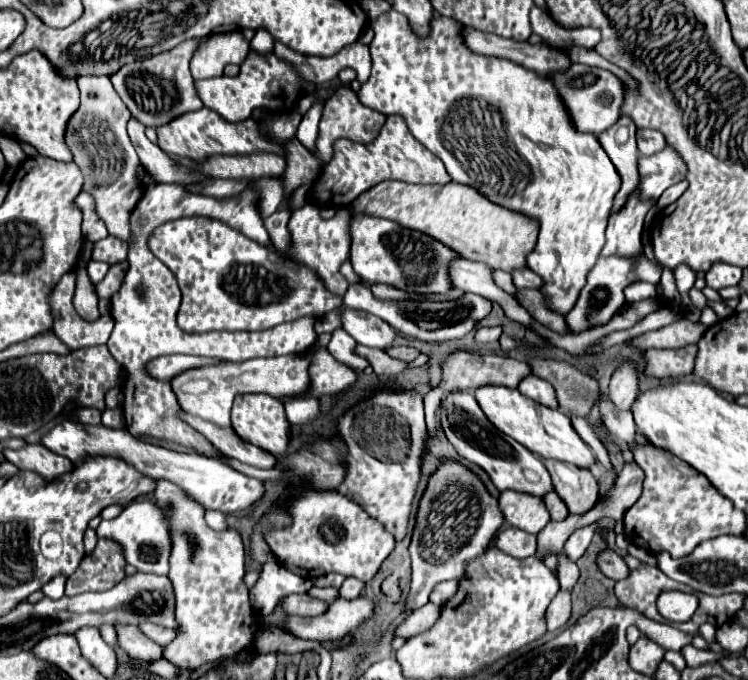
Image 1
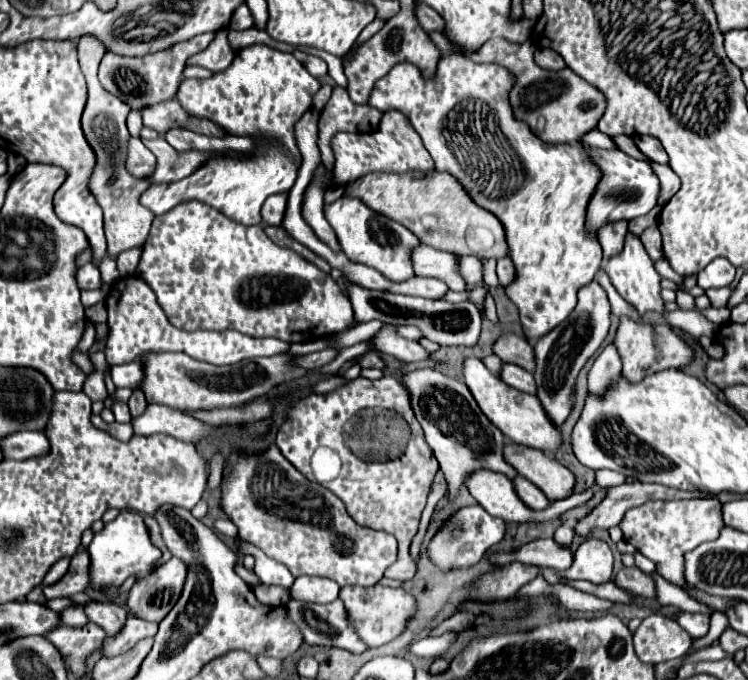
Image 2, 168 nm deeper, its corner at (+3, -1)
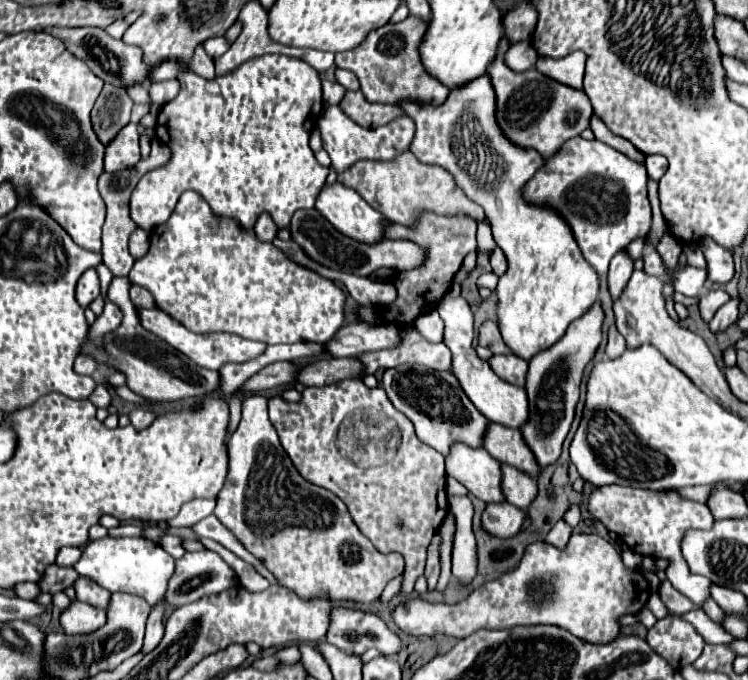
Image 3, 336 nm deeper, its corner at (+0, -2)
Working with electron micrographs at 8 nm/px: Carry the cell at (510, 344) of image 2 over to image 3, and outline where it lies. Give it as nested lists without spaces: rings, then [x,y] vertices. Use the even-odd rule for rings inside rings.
[[[485,322],[479,330],[479,346],[489,348],[493,354],[511,354],[511,350],[507,348],[507,344],[501,338],[499,326],[497,322]]]

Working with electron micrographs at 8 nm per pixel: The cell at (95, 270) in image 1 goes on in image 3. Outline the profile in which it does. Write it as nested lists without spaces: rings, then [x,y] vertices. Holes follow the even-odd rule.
[[[89,268],[87,272],[83,272],[79,284],[77,284],[77,302],[87,308],[95,298],[99,296],[99,278],[95,268]]]

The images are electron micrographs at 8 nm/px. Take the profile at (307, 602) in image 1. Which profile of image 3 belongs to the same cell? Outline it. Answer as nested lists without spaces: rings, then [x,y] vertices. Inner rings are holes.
[[[343,606],[331,608],[329,630],[325,634],[325,642],[337,646],[343,652],[351,652],[351,654],[357,654],[357,656],[361,656],[369,648],[377,648],[385,656],[395,656],[401,650],[399,636],[393,634],[377,614],[363,612],[363,610],[357,610],[357,608],[343,608]]]

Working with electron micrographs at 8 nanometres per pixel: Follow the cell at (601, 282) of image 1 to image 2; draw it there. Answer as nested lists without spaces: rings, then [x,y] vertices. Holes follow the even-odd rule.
[[[592,281],[578,291],[578,305],[568,317],[568,323],[564,321],[560,327],[556,327],[554,331],[550,331],[548,335],[534,343],[536,361],[534,379],[538,387],[536,397],[542,403],[546,415],[554,419],[556,427],[562,427],[562,423],[568,419],[572,411],[572,393],[578,373],[606,339],[608,327],[610,327],[610,303],[606,291],[598,285],[598,281]]]

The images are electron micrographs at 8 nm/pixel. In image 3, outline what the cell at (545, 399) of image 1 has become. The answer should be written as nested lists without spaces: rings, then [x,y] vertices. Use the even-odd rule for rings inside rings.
[[[515,354],[509,356],[493,356],[489,360],[491,370],[505,382],[515,384],[515,386],[525,386],[527,380],[527,362]]]

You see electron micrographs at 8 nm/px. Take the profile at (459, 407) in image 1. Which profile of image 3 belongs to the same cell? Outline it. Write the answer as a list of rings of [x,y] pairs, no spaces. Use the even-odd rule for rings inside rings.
[[[397,366],[385,370],[381,386],[385,388],[393,406],[415,424],[417,436],[443,456],[449,456],[451,446],[457,442],[469,448],[483,448],[489,420],[477,412],[451,372],[437,372],[423,366]]]

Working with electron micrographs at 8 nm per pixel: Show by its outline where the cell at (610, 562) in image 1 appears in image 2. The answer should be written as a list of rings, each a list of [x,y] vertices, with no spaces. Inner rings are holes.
[[[624,567],[618,575],[616,575],[616,581],[614,581],[618,587],[638,595],[638,597],[644,597],[644,599],[656,599],[656,585],[654,585],[654,579],[646,573],[642,573],[640,569],[628,569]]]

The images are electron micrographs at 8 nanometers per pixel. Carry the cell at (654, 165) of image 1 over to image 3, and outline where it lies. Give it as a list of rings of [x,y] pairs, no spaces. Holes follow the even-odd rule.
[[[581,136],[567,140],[557,156],[545,162],[535,180],[525,186],[525,200],[547,204],[567,218],[585,260],[597,270],[599,278],[607,278],[609,260],[617,250],[625,248],[633,238],[645,236],[651,226],[645,166],[599,140],[589,142]]]

